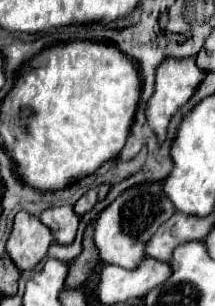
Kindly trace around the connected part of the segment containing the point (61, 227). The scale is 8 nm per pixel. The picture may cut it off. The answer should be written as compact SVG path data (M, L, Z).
M64 205L64 207L52 207L46 209L40 215L40 221L52 229L54 233L54 241L62 243L62 245L70 245L76 237L76 229L80 223L80 217L74 213L72 205Z

